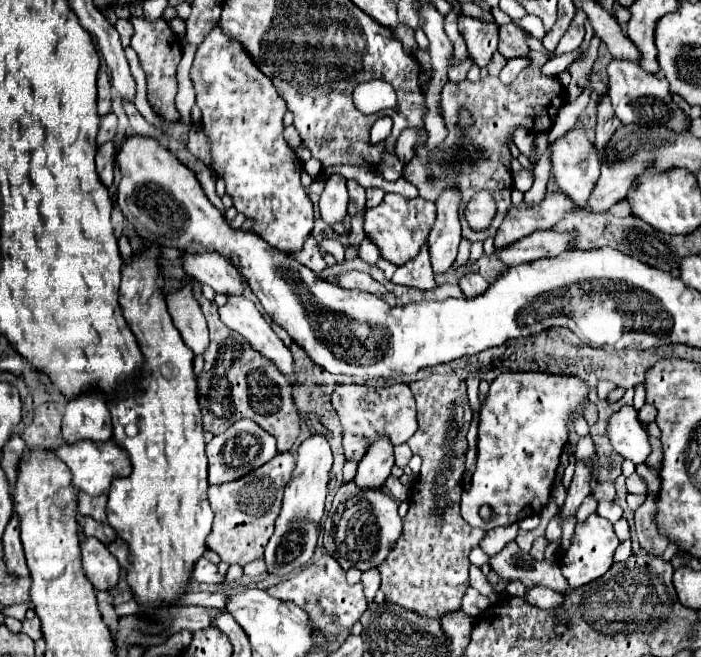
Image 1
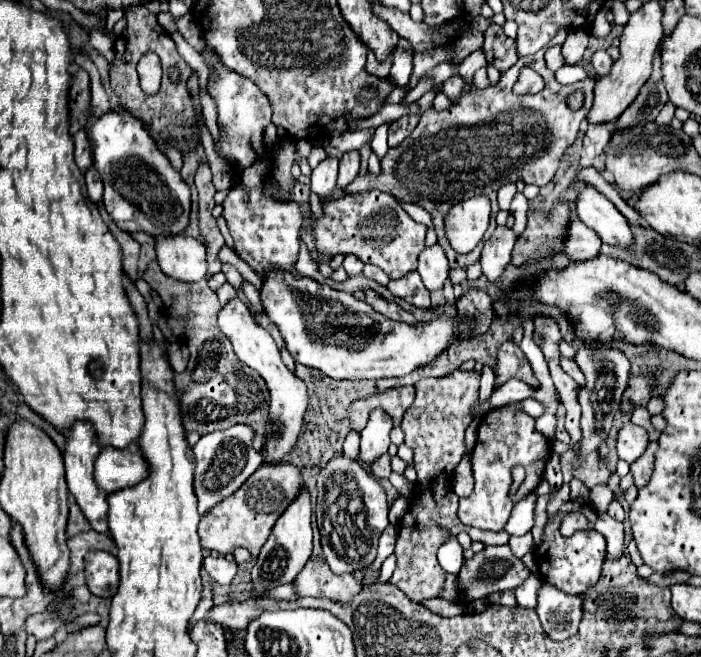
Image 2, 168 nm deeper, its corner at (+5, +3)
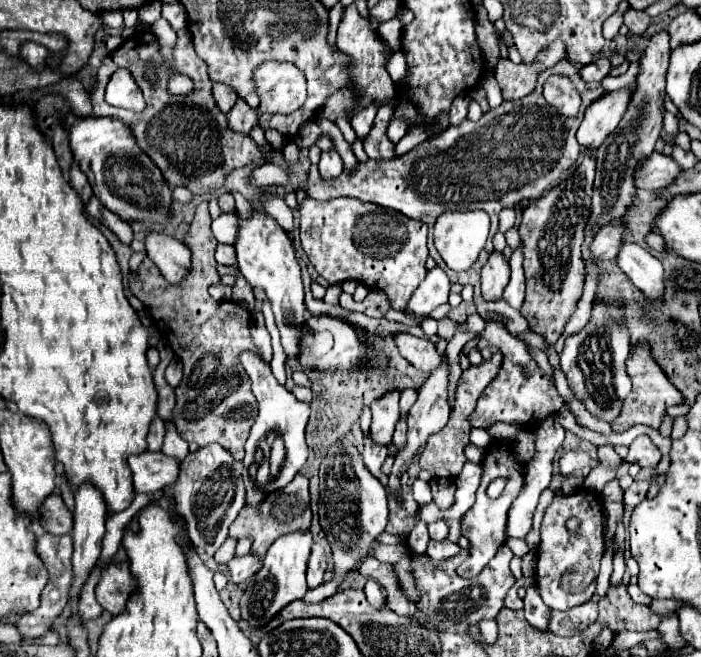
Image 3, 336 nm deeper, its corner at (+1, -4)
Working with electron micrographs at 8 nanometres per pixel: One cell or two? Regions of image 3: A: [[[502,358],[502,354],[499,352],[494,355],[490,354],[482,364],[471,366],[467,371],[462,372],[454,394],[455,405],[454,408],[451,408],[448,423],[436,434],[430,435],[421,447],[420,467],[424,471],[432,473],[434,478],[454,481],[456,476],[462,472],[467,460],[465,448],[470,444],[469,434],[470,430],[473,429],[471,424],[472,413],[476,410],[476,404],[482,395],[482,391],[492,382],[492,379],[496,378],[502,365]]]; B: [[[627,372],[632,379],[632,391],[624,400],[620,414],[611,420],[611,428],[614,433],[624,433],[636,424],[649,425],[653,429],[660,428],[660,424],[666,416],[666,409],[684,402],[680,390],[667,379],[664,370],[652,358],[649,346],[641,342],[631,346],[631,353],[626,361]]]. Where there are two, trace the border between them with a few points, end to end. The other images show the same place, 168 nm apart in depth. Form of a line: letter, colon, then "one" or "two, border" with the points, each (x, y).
A: one
B: one

